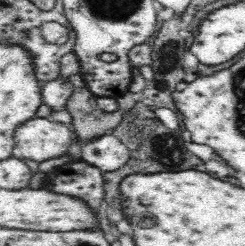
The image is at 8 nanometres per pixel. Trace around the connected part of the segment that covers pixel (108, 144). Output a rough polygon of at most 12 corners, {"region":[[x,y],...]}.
{"region":[[114,132],[81,146],[82,159],[104,173],[130,158]]}

